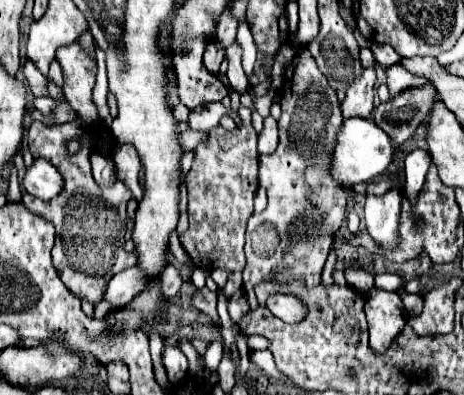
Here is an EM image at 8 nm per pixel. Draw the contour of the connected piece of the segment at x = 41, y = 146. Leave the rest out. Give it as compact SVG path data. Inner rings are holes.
M69 122L63 126L43 126L33 124L27 130L27 144L31 154L37 158L47 158L63 176L65 186L61 194L49 202L43 202L33 196L21 198L21 202L35 214L51 220L57 236L53 246L53 266L57 268L63 284L75 294L79 300L87 300L95 306L105 296L105 286L113 274L131 268L137 264L137 256L125 252L125 232L127 232L127 202L133 198L131 190L117 178L115 186L101 188L95 184L91 176L89 164L89 148L93 146L91 140L83 138L87 128L83 122ZM81 140L81 150L77 154L69 154L67 142Z

